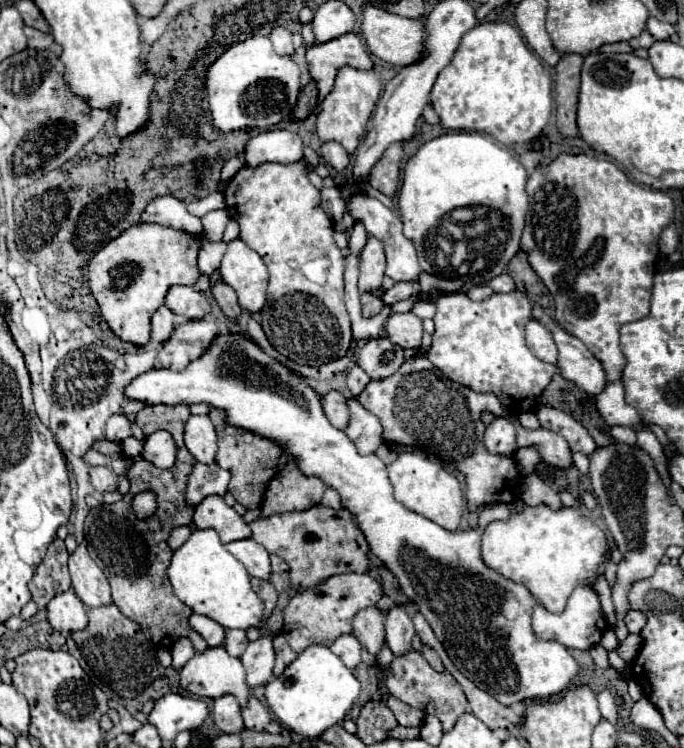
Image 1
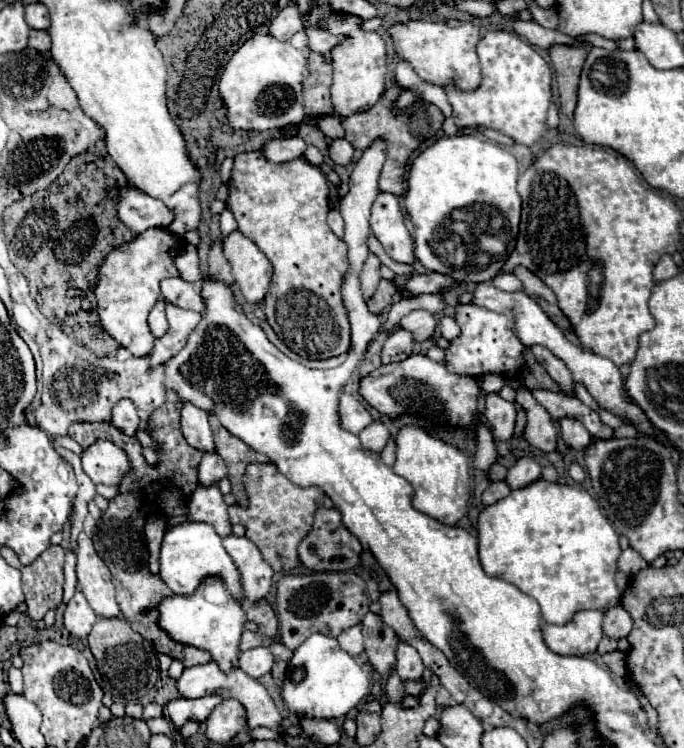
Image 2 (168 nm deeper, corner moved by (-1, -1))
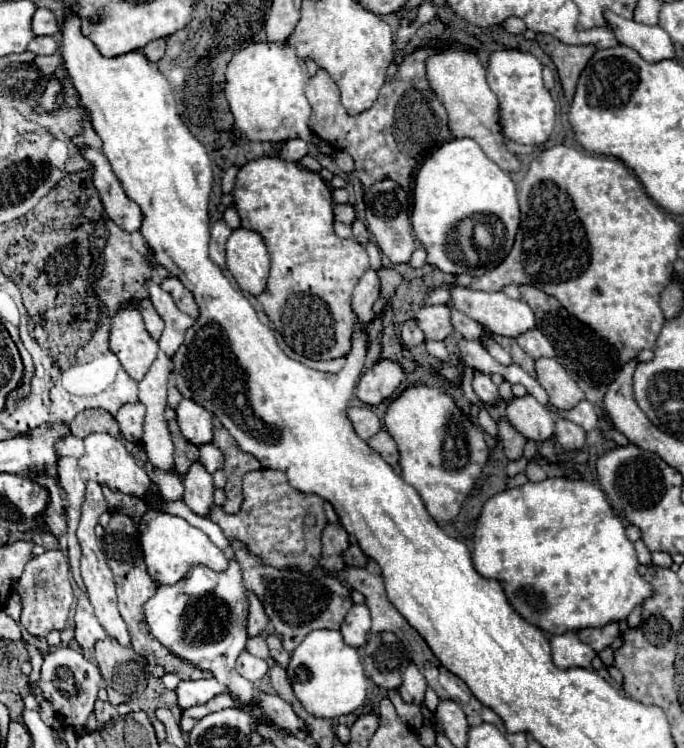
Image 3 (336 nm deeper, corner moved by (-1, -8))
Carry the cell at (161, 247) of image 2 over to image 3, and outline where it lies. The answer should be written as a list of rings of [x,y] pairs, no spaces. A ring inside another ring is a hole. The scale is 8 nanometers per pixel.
[[[134,303],[124,305],[112,319],[110,351],[120,359],[126,373],[140,381],[156,359],[158,343],[144,329],[142,315]]]

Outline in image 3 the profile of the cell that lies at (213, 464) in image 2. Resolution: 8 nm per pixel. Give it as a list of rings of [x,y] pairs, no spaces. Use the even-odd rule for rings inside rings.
[[[206,443],[206,445],[200,445],[198,449],[200,449],[200,463],[206,467],[206,471],[214,473],[220,467],[224,467],[224,455],[222,451],[218,451],[218,447],[214,447],[212,443]]]

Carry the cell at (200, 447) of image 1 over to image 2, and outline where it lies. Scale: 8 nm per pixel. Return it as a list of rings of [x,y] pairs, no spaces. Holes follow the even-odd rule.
[[[186,402],[182,408],[182,434],[186,442],[202,452],[214,452],[214,436],[208,424],[208,412]]]

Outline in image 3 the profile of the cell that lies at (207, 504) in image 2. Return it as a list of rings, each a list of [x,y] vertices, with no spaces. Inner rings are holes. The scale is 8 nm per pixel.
[[[200,461],[192,463],[188,473],[184,475],[184,503],[196,513],[206,515],[210,505],[214,503],[214,481],[212,475],[204,469]]]

